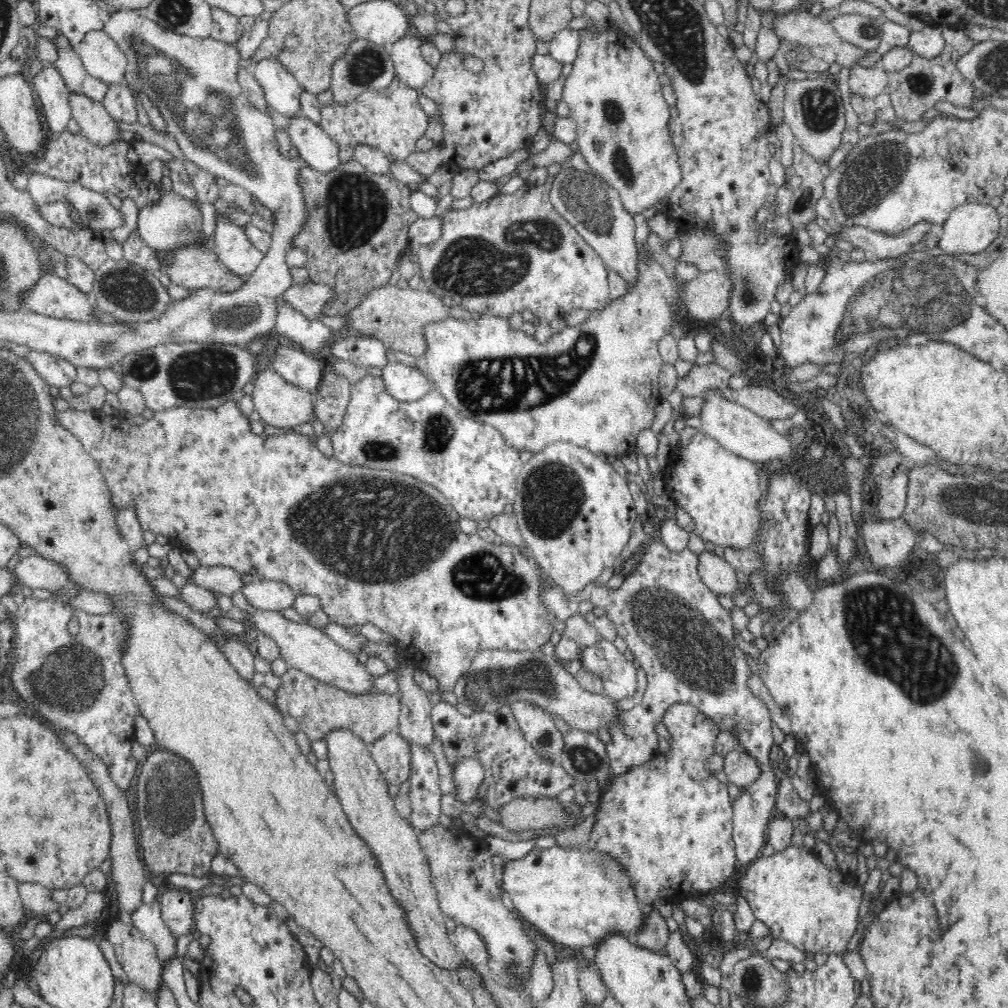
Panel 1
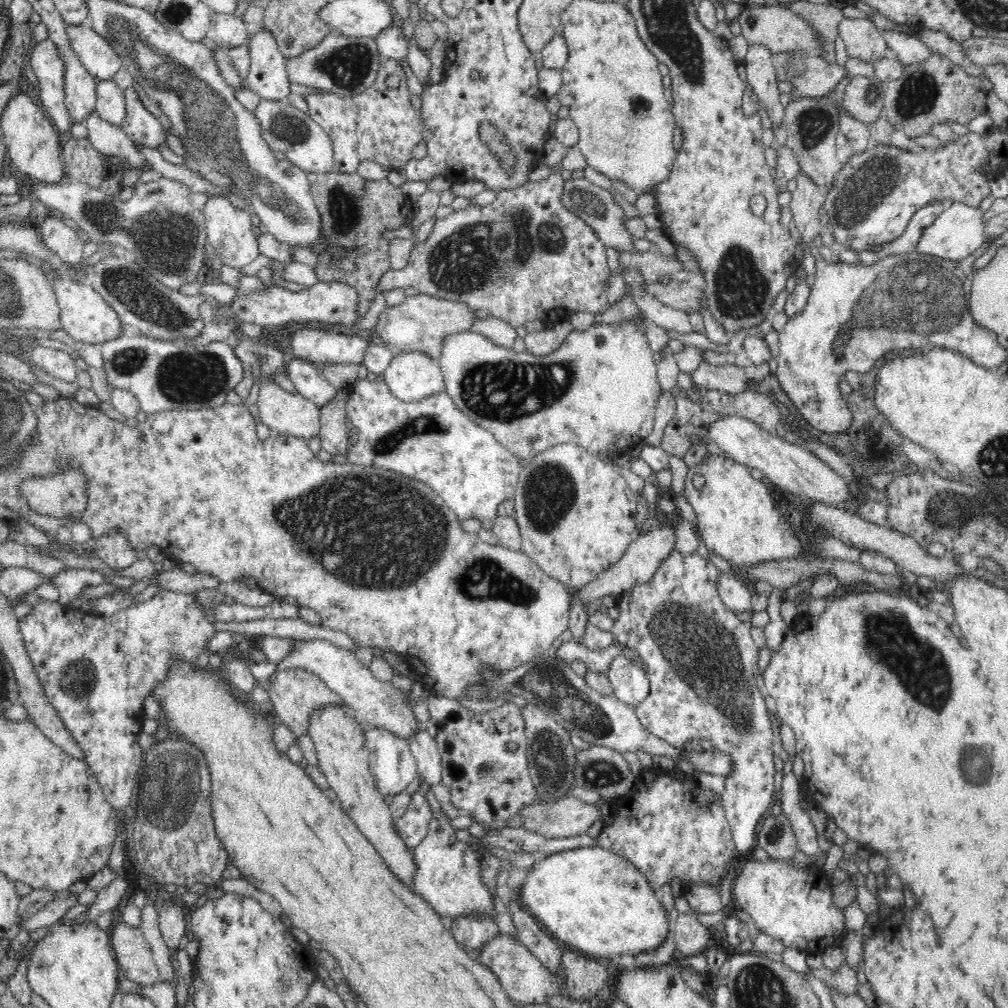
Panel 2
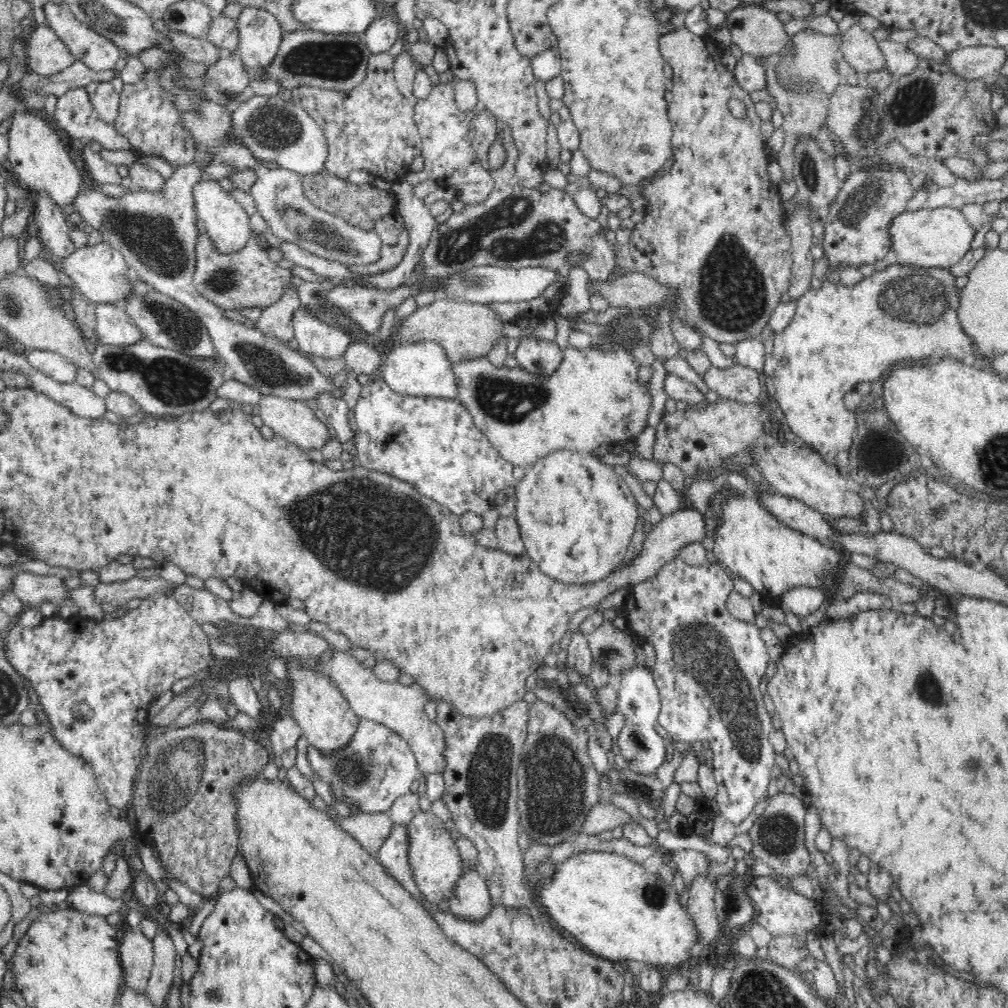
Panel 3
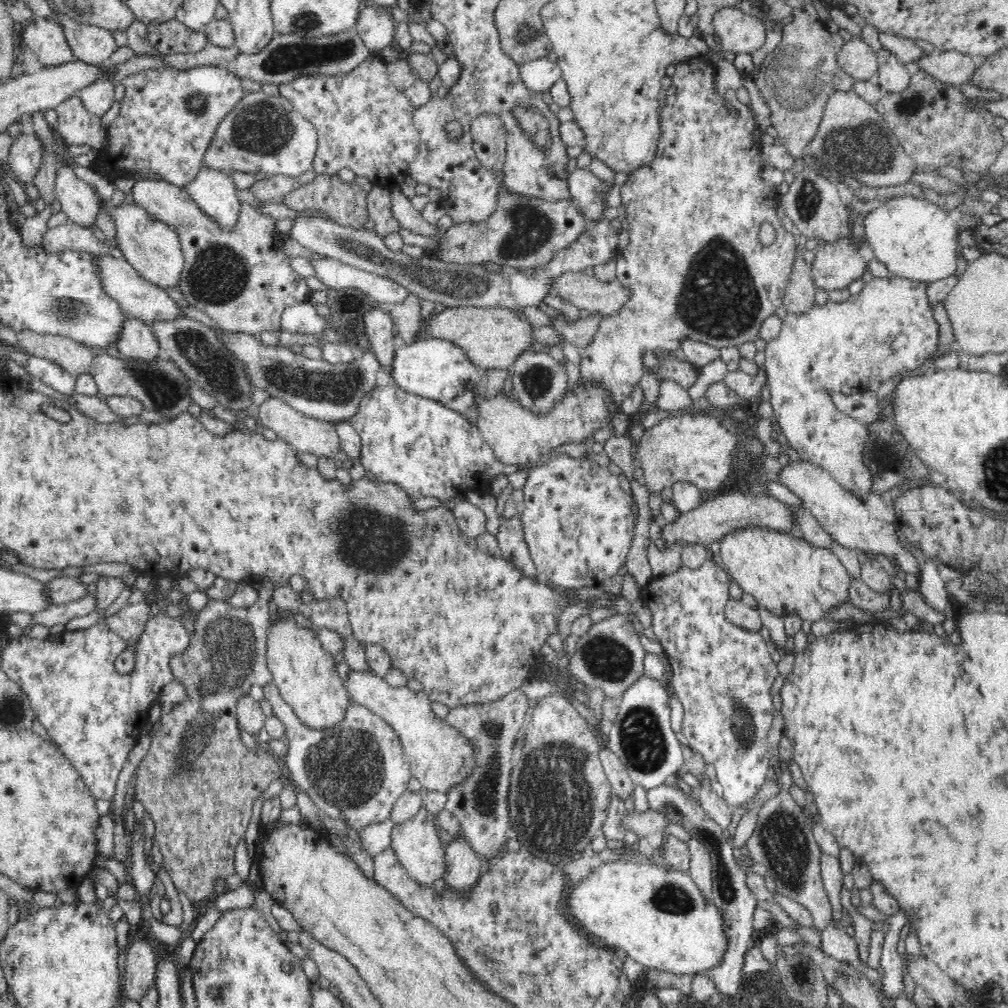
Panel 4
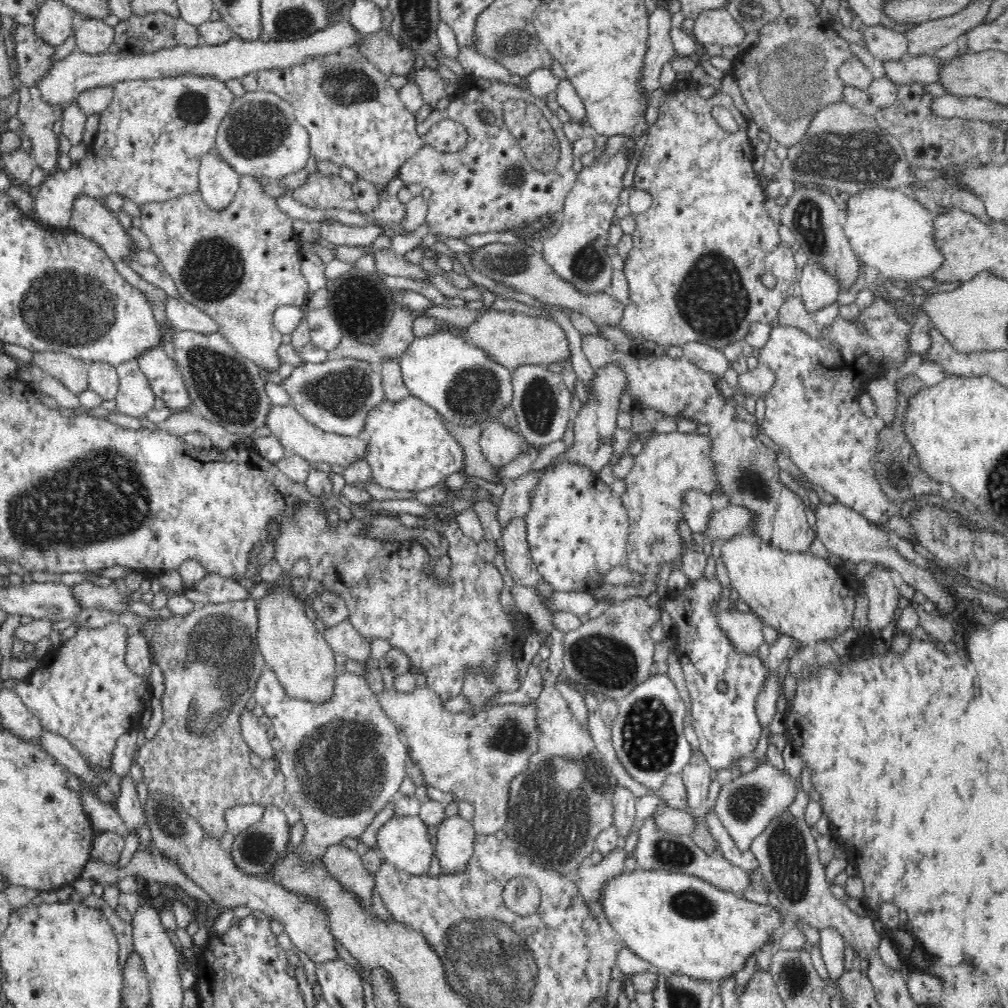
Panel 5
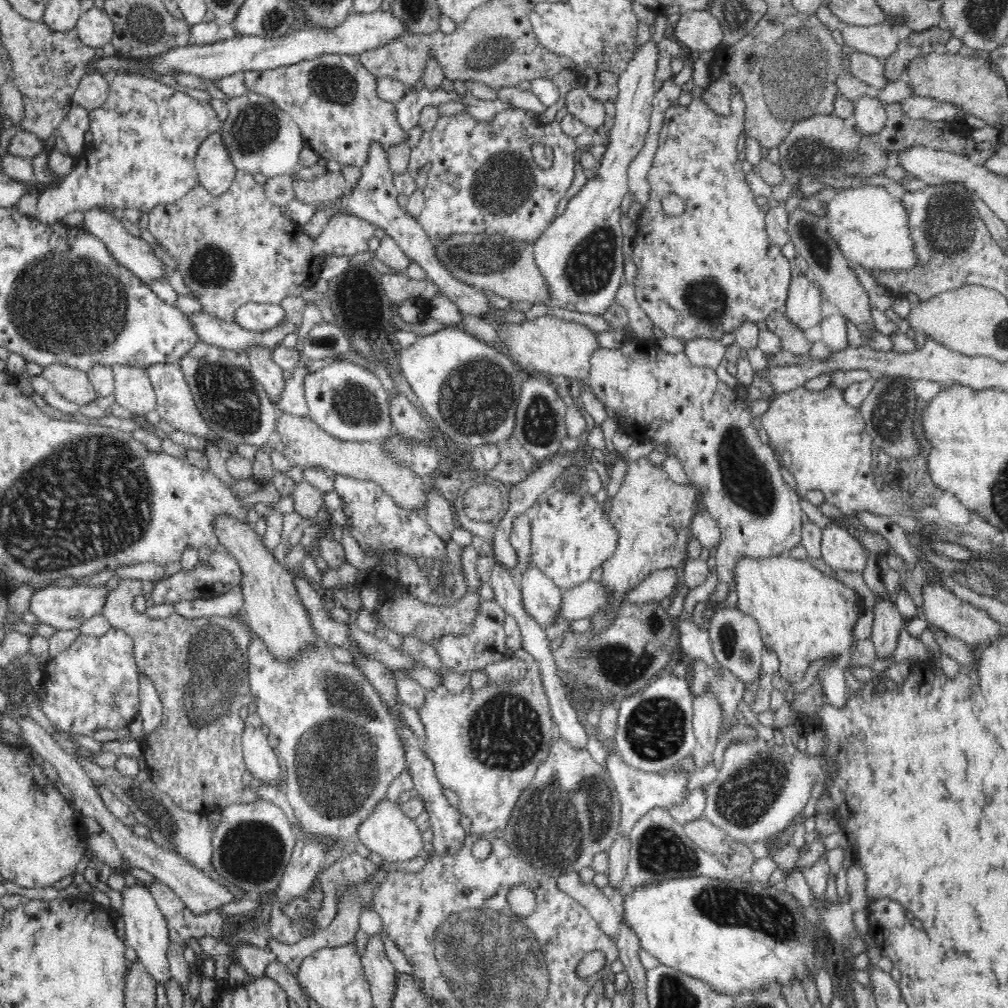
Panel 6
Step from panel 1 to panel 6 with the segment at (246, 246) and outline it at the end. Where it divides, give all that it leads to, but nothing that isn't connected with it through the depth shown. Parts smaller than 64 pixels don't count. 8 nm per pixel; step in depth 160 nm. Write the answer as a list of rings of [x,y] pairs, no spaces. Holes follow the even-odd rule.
[[[219,132],[208,134],[196,152],[195,169],[202,185],[210,194],[220,196],[231,187],[237,168]]]

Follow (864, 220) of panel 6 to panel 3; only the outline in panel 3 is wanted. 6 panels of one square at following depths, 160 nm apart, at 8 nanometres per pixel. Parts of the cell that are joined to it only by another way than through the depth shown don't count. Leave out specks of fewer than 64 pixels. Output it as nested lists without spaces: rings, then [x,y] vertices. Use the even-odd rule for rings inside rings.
[[[938,207],[909,210],[896,214],[889,227],[892,240],[890,259],[906,267],[936,267],[949,269],[970,250],[970,242],[977,231],[966,219],[961,209]]]

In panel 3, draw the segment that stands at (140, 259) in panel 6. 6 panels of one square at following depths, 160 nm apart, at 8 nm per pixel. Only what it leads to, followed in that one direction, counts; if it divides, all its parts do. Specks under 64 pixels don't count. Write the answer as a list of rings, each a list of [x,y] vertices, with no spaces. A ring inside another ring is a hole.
[[[26,108],[16,110],[13,112],[7,137],[9,138],[7,162],[16,174],[15,181],[33,194],[45,190],[59,206],[73,206],[74,197],[82,186],[82,174],[72,163],[70,154],[60,141],[60,136],[48,121]]]

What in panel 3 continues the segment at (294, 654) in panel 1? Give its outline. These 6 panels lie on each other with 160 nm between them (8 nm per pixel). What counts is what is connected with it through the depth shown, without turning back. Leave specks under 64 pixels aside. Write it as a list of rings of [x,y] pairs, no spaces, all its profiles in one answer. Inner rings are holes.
[[[335,651],[333,658],[326,662],[327,670],[331,679],[338,685],[340,692],[346,697],[350,708],[358,719],[373,721],[399,733],[399,735],[408,743],[416,757],[416,765],[419,772],[419,788],[417,797],[425,794],[425,777],[430,773],[442,773],[446,766],[444,758],[444,735],[436,722],[430,720],[424,711],[424,704],[431,700],[426,689],[414,683],[405,686],[398,681],[390,682],[380,680],[372,668],[365,667],[352,654]]]

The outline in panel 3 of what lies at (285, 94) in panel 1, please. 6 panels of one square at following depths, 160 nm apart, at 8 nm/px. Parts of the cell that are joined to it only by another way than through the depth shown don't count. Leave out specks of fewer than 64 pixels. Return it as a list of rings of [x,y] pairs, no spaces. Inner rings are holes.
[[[243,7],[237,20],[239,43],[236,52],[251,76],[264,78],[264,70],[280,48],[282,27],[266,9]]]

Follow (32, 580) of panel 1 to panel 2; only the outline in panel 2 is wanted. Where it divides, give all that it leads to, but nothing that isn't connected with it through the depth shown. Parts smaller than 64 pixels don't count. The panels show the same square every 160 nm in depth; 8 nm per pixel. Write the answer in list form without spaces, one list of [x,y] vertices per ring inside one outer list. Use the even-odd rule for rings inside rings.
[[[66,568],[66,570],[58,572],[54,578],[50,579],[46,576],[45,578],[47,578],[47,583],[52,582],[59,590],[58,602],[66,606],[72,599],[73,602],[77,602],[78,595],[81,595],[82,589],[109,582],[109,578],[103,576],[100,572],[80,570],[80,568]]]

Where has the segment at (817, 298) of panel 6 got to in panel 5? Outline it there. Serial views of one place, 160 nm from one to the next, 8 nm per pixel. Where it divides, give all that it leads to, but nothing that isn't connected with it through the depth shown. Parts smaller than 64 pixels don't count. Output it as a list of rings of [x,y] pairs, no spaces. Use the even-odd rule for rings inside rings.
[[[818,263],[804,265],[798,284],[802,303],[810,314],[832,304],[840,292],[840,281]]]

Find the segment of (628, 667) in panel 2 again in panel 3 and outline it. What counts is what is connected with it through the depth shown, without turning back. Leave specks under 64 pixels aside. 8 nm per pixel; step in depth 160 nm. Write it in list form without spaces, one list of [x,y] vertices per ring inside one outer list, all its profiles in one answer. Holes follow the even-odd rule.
[[[642,663],[622,671],[619,676],[617,710],[624,715],[626,724],[622,727],[617,744],[628,768],[638,774],[653,776],[656,768],[668,763],[664,761],[666,741],[660,737],[662,731],[658,726],[661,702],[656,681]]]

